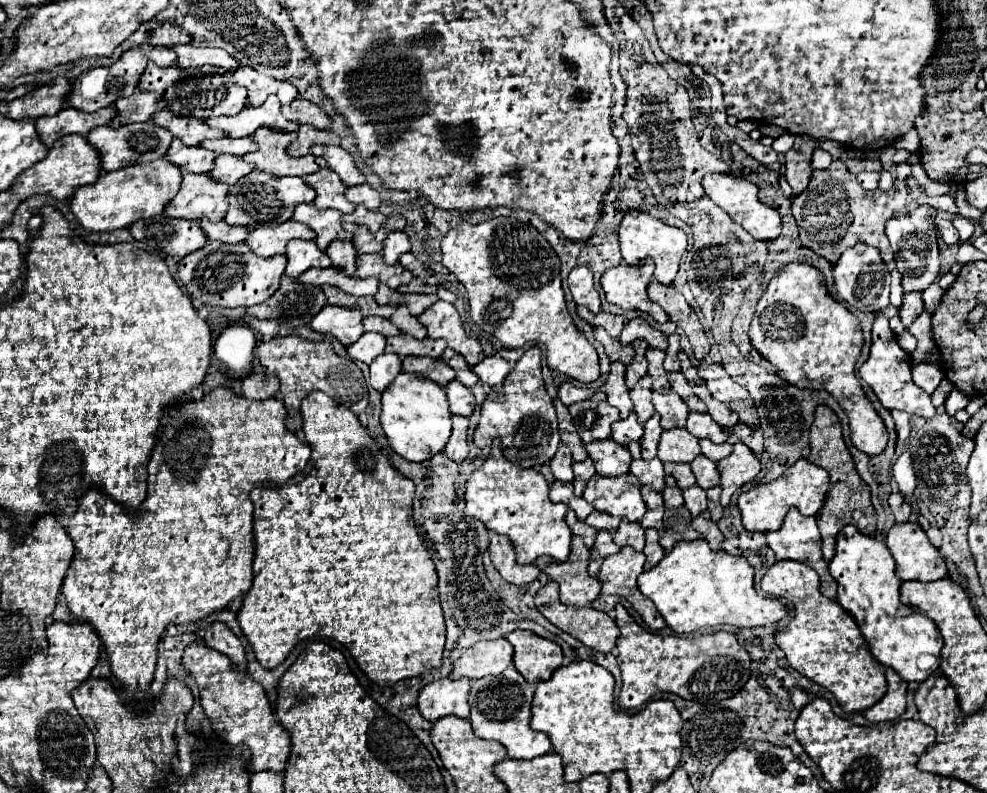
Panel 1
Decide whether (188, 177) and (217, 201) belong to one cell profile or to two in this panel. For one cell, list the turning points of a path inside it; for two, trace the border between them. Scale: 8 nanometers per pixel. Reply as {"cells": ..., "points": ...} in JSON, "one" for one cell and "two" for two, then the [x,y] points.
{"cells":"one","points":[[217,196]]}

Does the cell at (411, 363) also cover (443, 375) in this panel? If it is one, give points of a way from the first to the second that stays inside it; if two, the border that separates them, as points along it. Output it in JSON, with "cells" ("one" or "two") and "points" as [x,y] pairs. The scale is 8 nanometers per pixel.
{"cells":"one","points":[[430,364]]}

